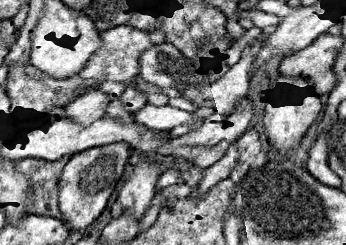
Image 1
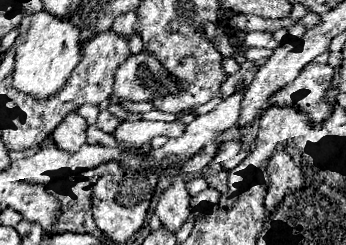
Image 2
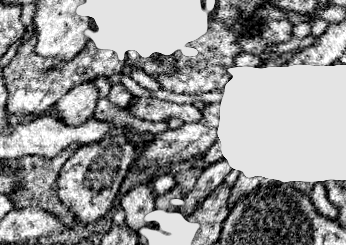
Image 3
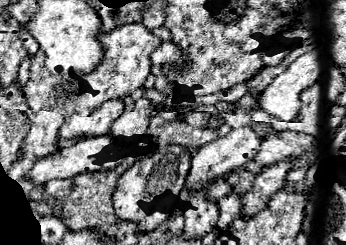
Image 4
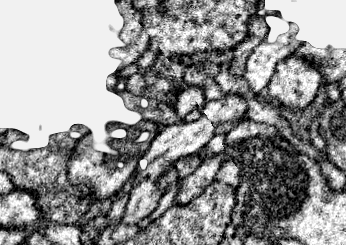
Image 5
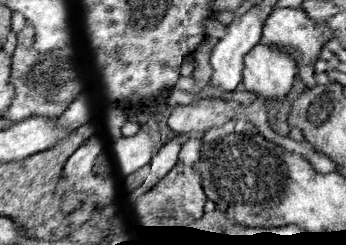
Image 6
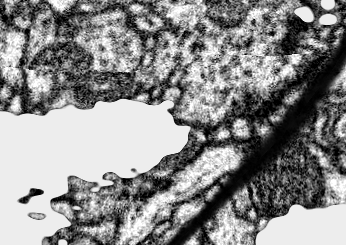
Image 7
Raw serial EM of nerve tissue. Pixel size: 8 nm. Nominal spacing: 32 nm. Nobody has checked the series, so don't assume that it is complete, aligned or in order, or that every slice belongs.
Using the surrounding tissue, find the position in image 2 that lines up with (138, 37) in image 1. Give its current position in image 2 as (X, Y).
(121, 46)

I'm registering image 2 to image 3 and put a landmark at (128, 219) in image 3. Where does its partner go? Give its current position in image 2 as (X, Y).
(162, 227)

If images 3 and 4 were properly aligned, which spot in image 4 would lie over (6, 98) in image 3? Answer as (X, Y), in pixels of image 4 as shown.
(62, 122)

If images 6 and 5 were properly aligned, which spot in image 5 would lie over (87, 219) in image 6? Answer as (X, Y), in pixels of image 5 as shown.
(90, 209)

